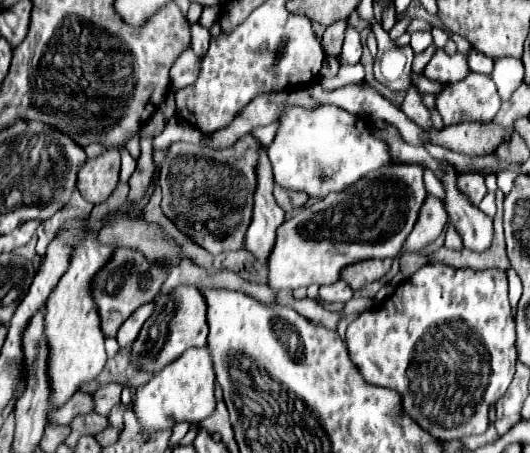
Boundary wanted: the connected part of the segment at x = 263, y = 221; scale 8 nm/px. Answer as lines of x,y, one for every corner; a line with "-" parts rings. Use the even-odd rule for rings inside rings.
259,151
257,165
257,191
255,191
255,209
253,221
247,231
245,249
263,265
267,265
267,255
271,255
271,247
275,245
275,231
285,221
285,211
277,205
273,197
273,175
267,151

